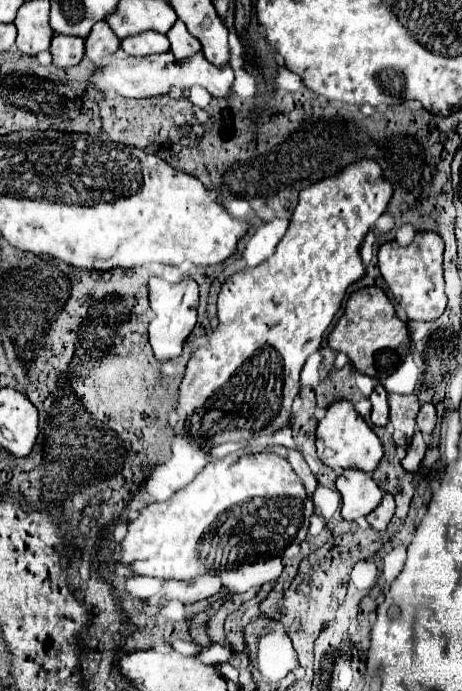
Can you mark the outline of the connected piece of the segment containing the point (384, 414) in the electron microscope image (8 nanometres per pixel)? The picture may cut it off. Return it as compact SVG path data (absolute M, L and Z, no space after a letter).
M376 385L372 395L370 395L370 401L372 401L372 423L378 425L378 427L384 427L388 423L388 415L390 415L390 409L388 409L388 393L382 385Z

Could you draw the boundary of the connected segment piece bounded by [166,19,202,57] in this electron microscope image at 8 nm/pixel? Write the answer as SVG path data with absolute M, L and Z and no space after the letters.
M178 19L166 33L168 41L170 41L170 49L176 57L190 57L190 53L198 53L202 47L198 45L198 39L194 35L190 35L190 31L186 29L186 25Z

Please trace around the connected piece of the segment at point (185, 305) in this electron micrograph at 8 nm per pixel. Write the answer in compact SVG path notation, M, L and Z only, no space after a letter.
M150 277L150 305L154 309L154 321L150 323L150 345L154 357L160 363L174 361L184 351L184 341L196 327L196 307L198 307L198 285L194 281L180 281L176 285L162 281L160 277Z

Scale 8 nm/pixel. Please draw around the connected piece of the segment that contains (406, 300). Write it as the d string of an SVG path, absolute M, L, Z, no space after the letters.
M420 231L414 241L400 247L396 241L388 241L378 249L378 267L392 295L400 297L400 305L410 321L434 321L446 309L444 277L442 277L442 253L444 241L438 233Z

